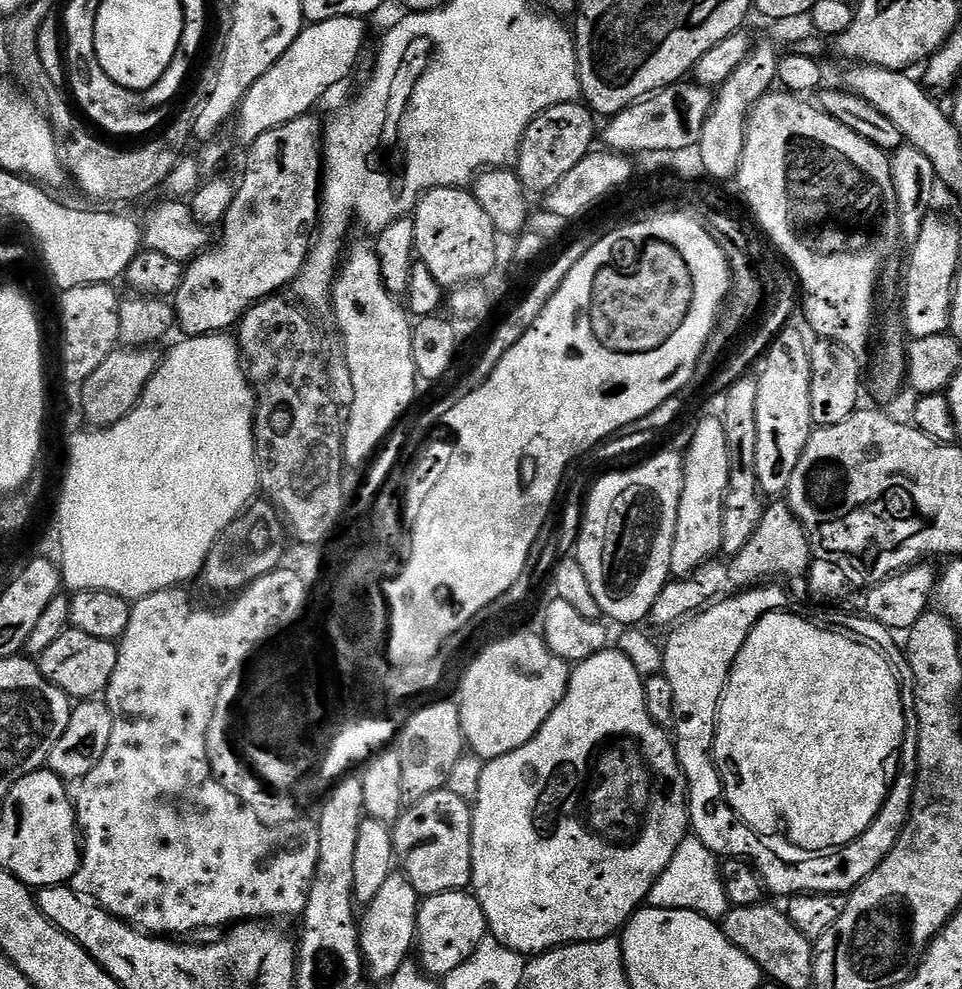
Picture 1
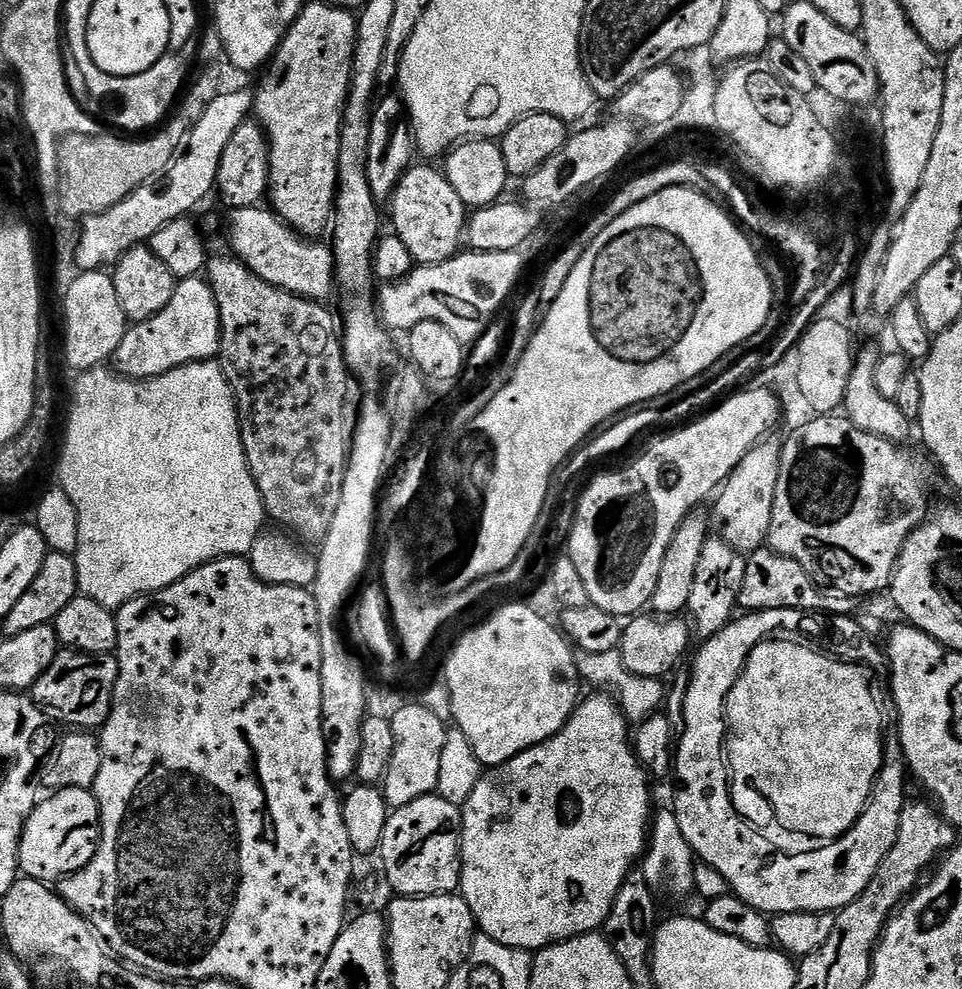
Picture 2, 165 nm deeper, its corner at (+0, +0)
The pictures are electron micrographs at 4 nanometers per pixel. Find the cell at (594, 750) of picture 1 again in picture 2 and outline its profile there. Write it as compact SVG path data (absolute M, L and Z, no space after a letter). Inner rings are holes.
M592 694L589 698L581 699L577 704L575 712L562 726L562 730L556 736L550 737L546 742L536 744L533 748L527 748L522 754L518 754L514 758L510 758L504 764L497 764L489 767L487 771L480 777L479 782L474 786L473 793L464 805L462 805L462 827L460 829L460 887L458 889L459 895L463 896L464 901L470 906L472 916L475 918L479 931L483 935L494 938L502 946L510 946L511 948L522 948L529 954L535 954L542 948L549 948L552 944L561 944L570 938L578 938L585 936L591 932L600 932L603 929L604 923L608 920L610 910L614 906L614 902L618 898L618 890L624 884L624 879L637 867L638 861L645 855L646 849L649 846L650 839L650 825L653 823L654 807L652 808L652 788L650 777L644 768L638 762L634 751L633 741L630 739L630 724L624 719L624 712L620 709L620 705L612 699L608 694Z

